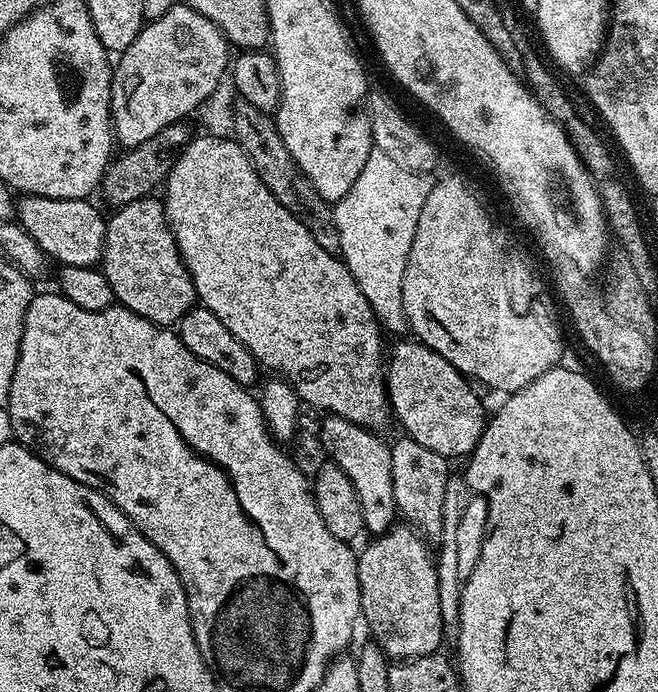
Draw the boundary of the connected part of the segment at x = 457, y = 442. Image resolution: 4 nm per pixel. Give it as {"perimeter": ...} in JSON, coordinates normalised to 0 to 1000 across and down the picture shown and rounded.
{"perimeter":[[[608,488],[596,503],[596,510],[587,514],[587,536],[584,555],[590,559],[590,588],[594,600],[609,613],[612,629],[622,630],[629,639],[641,639],[660,656],[672,656],[682,662],[701,659],[710,662],[723,652],[726,639],[736,630],[739,595],[736,601],[736,584],[725,562],[714,553],[711,545],[702,542],[672,512],[653,506],[647,499],[631,488]]]}

